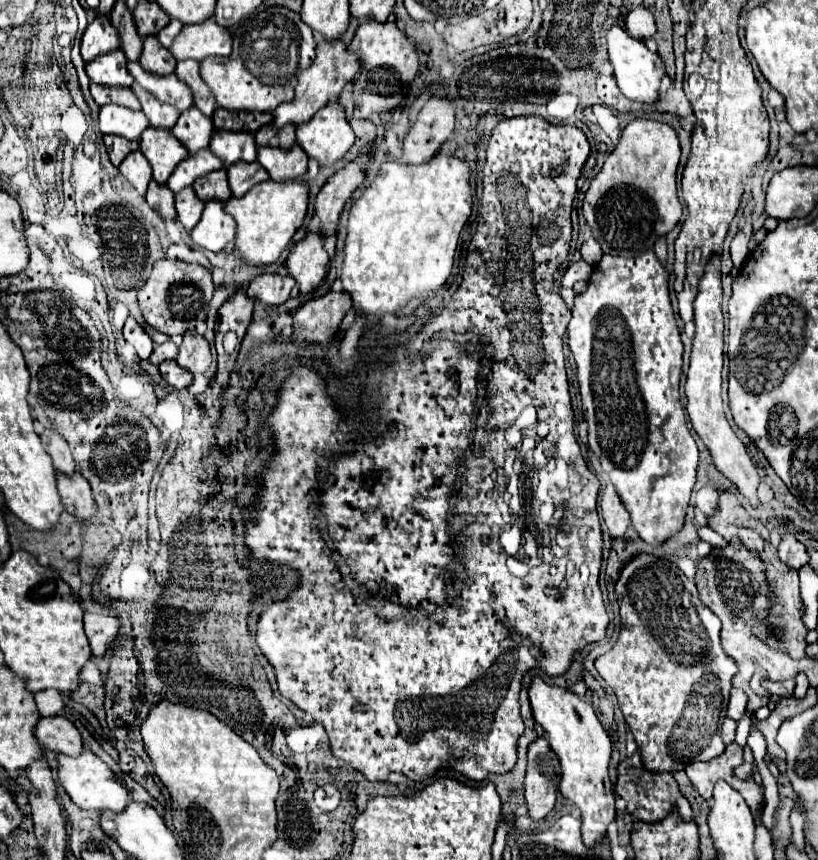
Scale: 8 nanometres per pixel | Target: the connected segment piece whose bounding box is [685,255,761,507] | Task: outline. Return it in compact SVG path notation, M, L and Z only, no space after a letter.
M711 257L707 263L705 275L701 279L701 289L695 299L695 339L691 351L691 367L685 381L685 397L687 397L687 415L693 431L701 437L705 447L709 449L717 471L729 479L737 491L749 499L753 507L759 505L757 487L761 477L745 451L741 439L733 433L727 423L721 399L721 369L723 369L723 313L721 313L721 257Z

